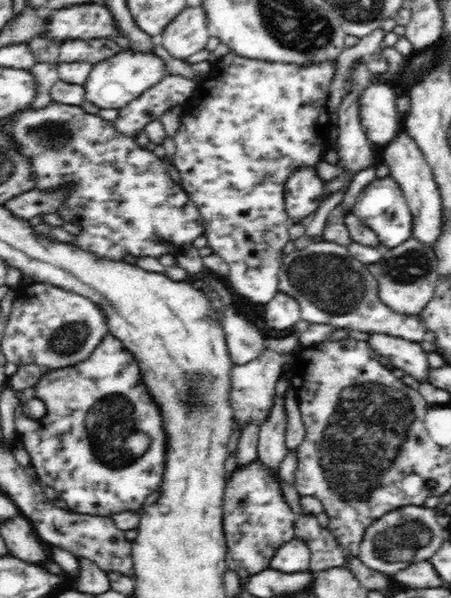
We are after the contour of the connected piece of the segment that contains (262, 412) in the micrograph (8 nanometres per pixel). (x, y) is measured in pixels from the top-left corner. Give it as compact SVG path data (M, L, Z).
M264 348L255 360L245 364L236 364L232 370L232 390L230 392L231 405L234 409L234 424L237 428L243 428L251 422L263 424L273 408L275 398L275 384L282 374L282 366L290 365L294 361L293 351L289 354L279 354L274 350Z

